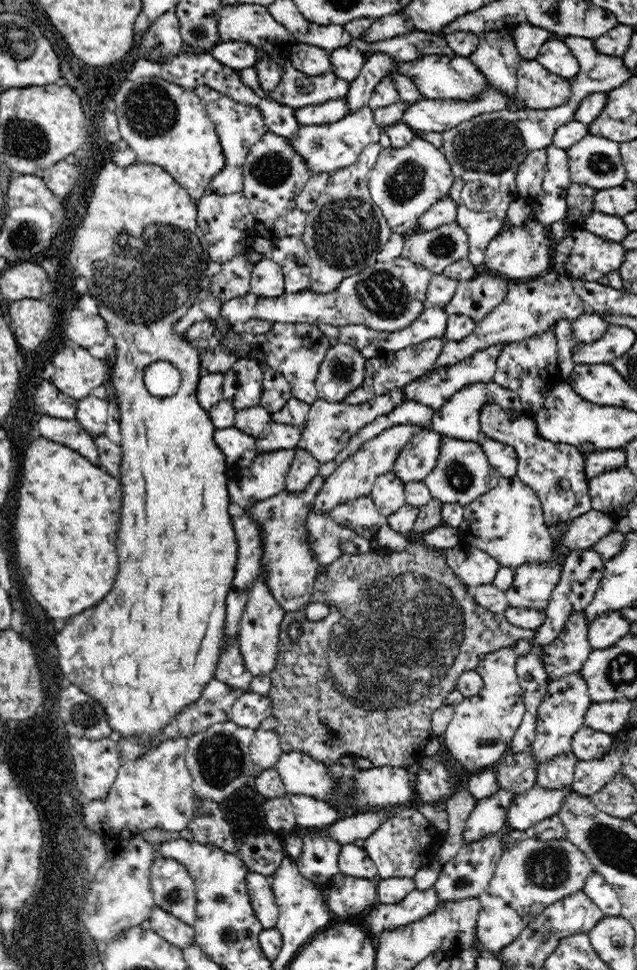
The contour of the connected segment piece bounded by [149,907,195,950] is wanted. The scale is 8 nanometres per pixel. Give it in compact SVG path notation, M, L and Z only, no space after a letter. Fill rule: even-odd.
M160 907L152 909L149 920L152 930L156 931L156 934L160 934L172 946L183 950L184 948L188 948L192 942L195 942L193 928Z

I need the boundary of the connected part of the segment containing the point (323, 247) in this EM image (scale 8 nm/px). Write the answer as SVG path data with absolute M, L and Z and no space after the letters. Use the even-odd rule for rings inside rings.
M379 143L365 146L357 162L331 174L331 180L316 208L307 213L304 234L300 236L310 257L311 288L319 294L334 292L348 275L358 274L376 262L376 255L389 241L392 231L382 210L372 201L367 182L380 151Z

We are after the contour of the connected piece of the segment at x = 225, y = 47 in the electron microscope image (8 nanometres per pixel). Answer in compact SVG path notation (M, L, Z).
M221 42L208 52L224 66L234 69L250 68L257 61L257 48L245 42Z

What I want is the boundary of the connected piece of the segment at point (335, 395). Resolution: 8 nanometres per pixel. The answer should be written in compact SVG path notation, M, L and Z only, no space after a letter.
M338 342L328 349L315 380L319 398L328 402L342 403L354 389L363 384L366 359L359 352L360 349L355 346Z

